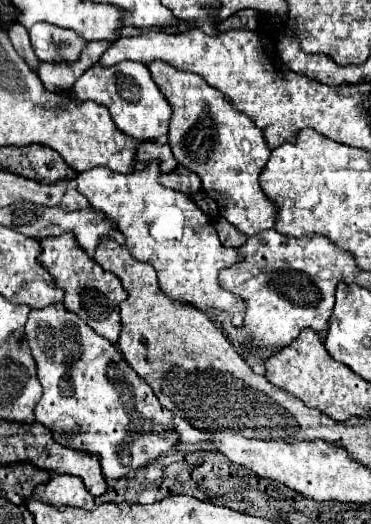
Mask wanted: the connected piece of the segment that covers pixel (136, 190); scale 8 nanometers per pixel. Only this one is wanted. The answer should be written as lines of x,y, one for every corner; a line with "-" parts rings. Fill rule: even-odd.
151,160
145,164
141,172
131,172
131,174
119,174
111,172
105,166
97,166
91,170
85,170
83,174
77,176
77,190
91,202
91,206
99,212
103,212
111,222
117,224
119,232
125,236
125,244
129,246
129,252
135,260
149,262
159,278
159,288
173,300
183,300
185,304
193,304
195,308
203,310
209,318
215,318
215,310
227,310
233,314
233,324
241,326
243,322
243,300
235,296
233,292
227,292
219,286
217,274
221,268
227,268
235,264
239,258
239,252
235,248
225,248
215,232
213,222
209,216
183,192
169,190
165,188
159,178
161,178
161,166
159,162

